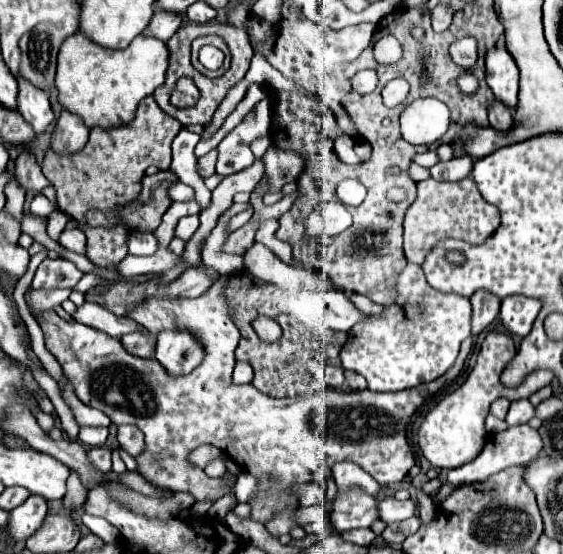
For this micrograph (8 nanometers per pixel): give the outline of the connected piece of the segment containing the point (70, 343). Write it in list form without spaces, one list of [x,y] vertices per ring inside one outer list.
[[[222,275],[216,281],[206,295],[200,295],[196,299],[146,299],[134,307],[128,315],[137,323],[158,335],[163,330],[185,330],[198,339],[198,343],[204,347],[204,359],[202,363],[184,377],[166,377],[160,363],[152,359],[138,359],[124,351],[120,345],[120,339],[112,339],[106,333],[94,331],[86,325],[80,325],[76,321],[66,321],[58,317],[54,311],[36,313],[34,319],[44,331],[46,349],[58,359],[62,365],[62,371],[70,379],[74,393],[78,399],[94,409],[104,411],[112,423],[116,425],[136,425],[146,435],[146,449],[142,455],[136,457],[140,473],[152,481],[155,486],[170,491],[188,491],[194,495],[196,501],[216,501],[228,493],[234,493],[234,483],[220,479],[210,479],[202,469],[192,467],[186,457],[192,449],[200,445],[216,445],[226,455],[230,455],[244,471],[254,475],[258,479],[256,495],[248,501],[252,507],[252,519],[258,523],[268,523],[278,511],[294,509],[298,507],[298,497],[292,493],[294,485],[300,483],[320,483],[326,485],[332,479],[332,465],[338,461],[352,461],[360,465],[368,475],[372,475],[382,487],[400,483],[408,471],[414,467],[416,459],[406,439],[406,423],[410,423],[416,409],[422,405],[426,395],[435,394],[446,384],[454,381],[463,371],[466,357],[472,351],[474,341],[472,337],[464,339],[460,345],[460,353],[456,363],[446,371],[446,375],[438,377],[435,381],[418,385],[414,389],[396,391],[396,393],[376,393],[376,391],[336,391],[336,389],[324,389],[312,397],[286,397],[286,399],[274,399],[252,385],[234,385],[232,383],[232,369],[234,369],[234,349],[240,339],[238,327],[234,327],[232,321],[232,309],[228,307],[222,291],[228,285],[228,276]]]

